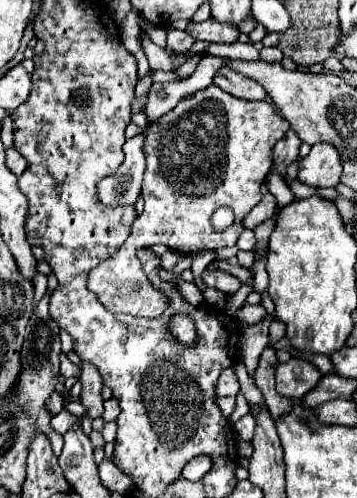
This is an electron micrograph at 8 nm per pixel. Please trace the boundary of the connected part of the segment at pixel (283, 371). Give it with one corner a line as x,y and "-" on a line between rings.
290,358
286,364
278,364
276,368
276,390
288,398
302,398
310,392
322,374
318,368
302,358

